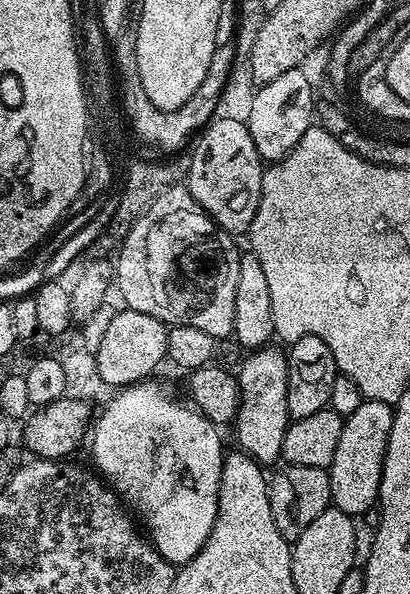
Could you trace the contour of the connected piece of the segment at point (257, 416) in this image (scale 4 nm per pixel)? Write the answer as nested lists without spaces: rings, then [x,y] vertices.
[[[264,346],[248,351],[243,365],[237,369],[239,384],[239,409],[233,421],[238,447],[255,461],[270,466],[281,457],[281,442],[289,423],[287,414],[287,383],[289,366],[287,352],[282,347]]]

